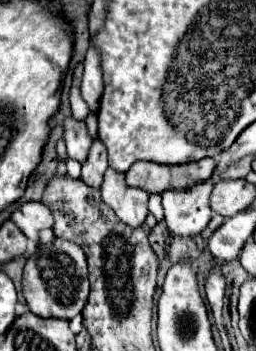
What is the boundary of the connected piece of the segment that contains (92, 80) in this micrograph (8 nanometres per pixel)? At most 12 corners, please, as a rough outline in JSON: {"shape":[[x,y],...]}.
{"shape":[[90,47],[84,59],[82,97],[92,111],[102,95],[98,51]]}

